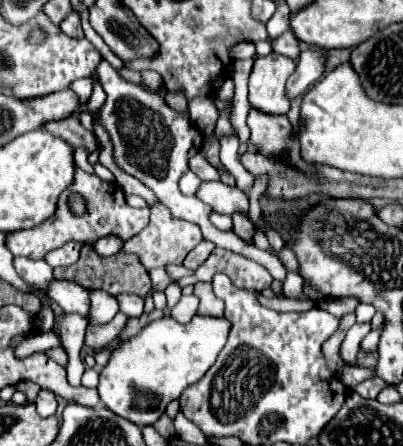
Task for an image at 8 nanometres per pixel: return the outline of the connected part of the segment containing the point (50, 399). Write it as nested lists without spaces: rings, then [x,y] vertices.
[[[42,389],[36,397],[36,409],[40,413],[40,417],[52,417],[56,413],[56,397],[52,391]]]

